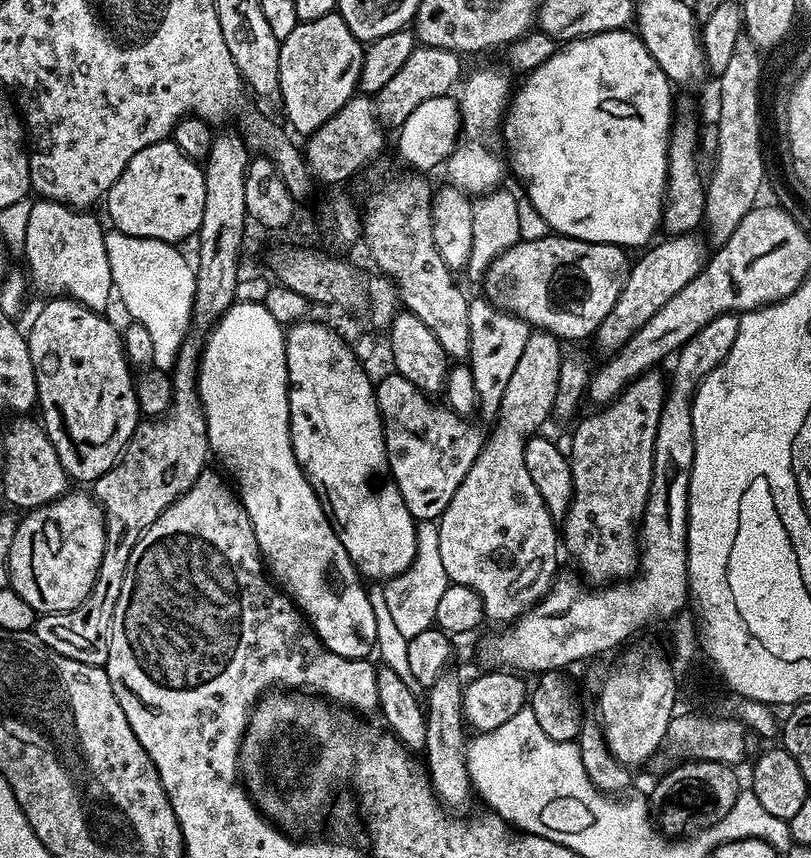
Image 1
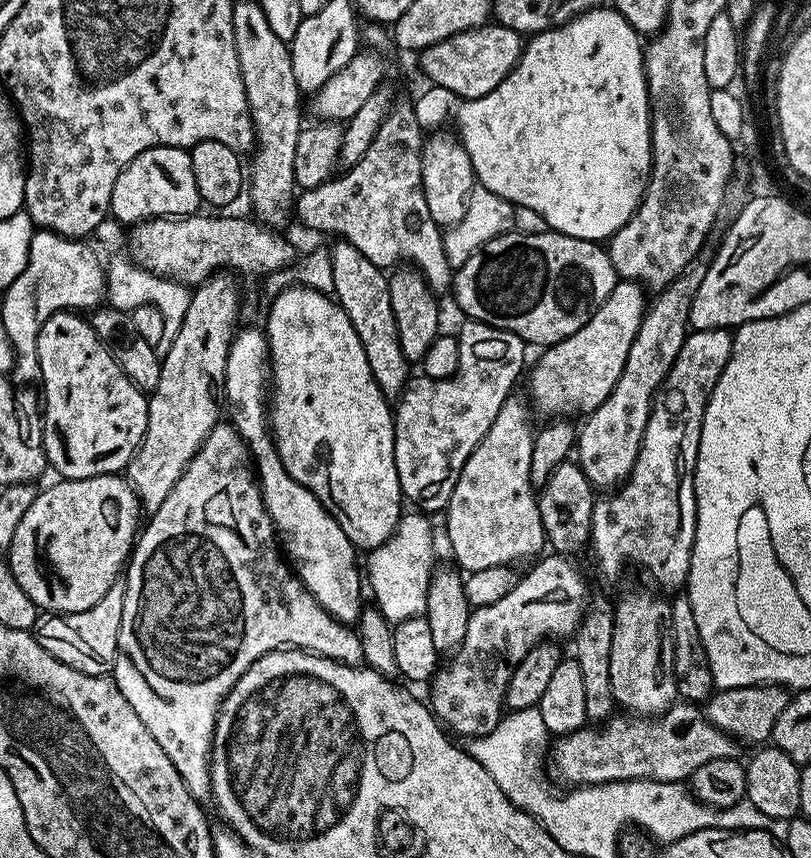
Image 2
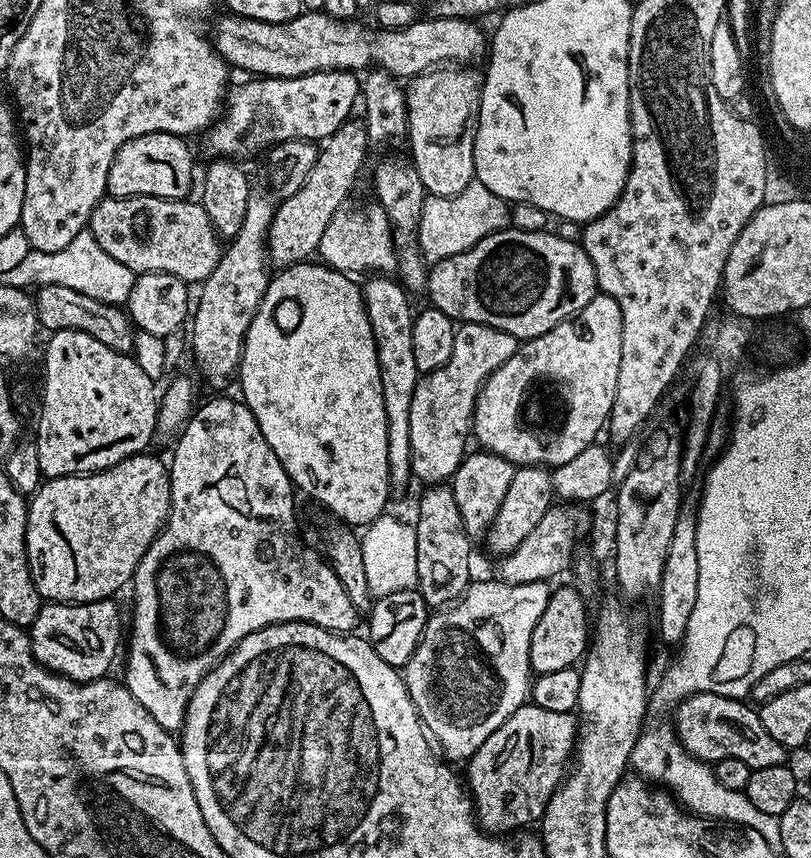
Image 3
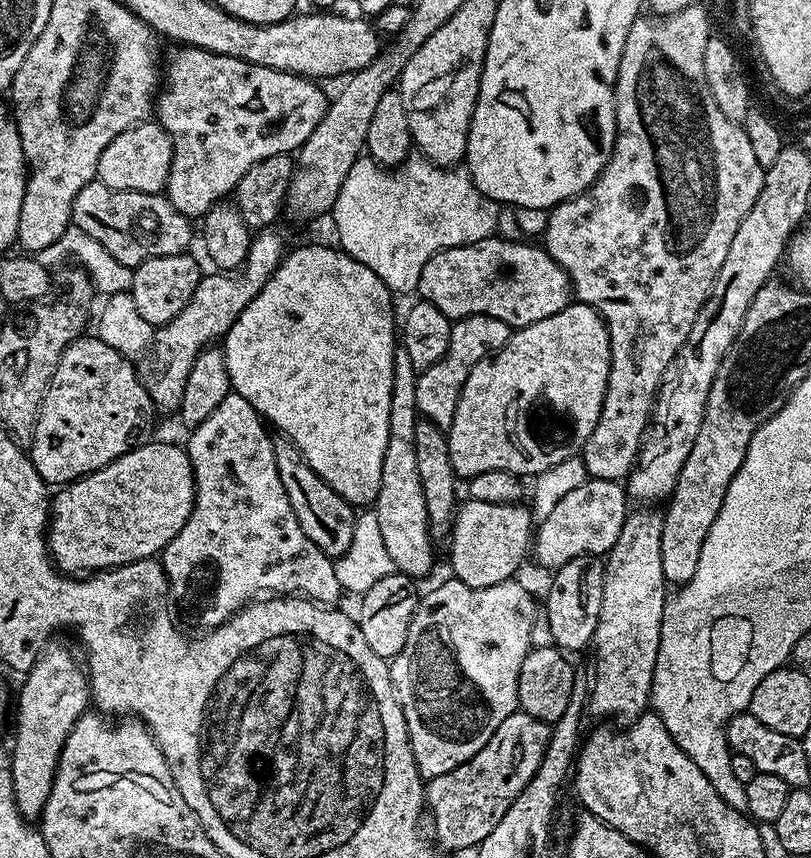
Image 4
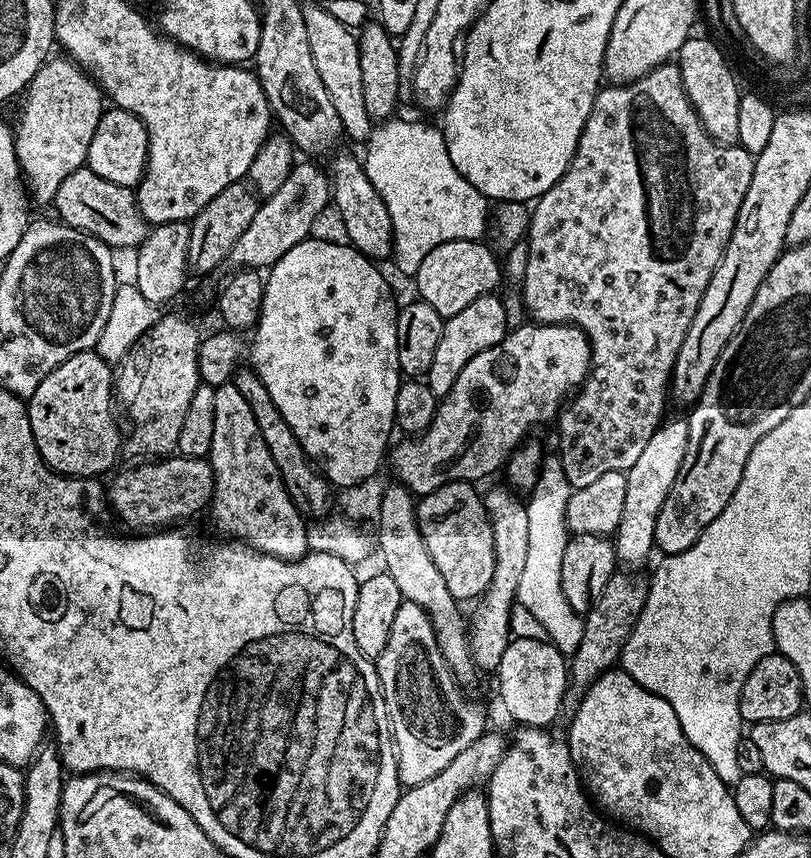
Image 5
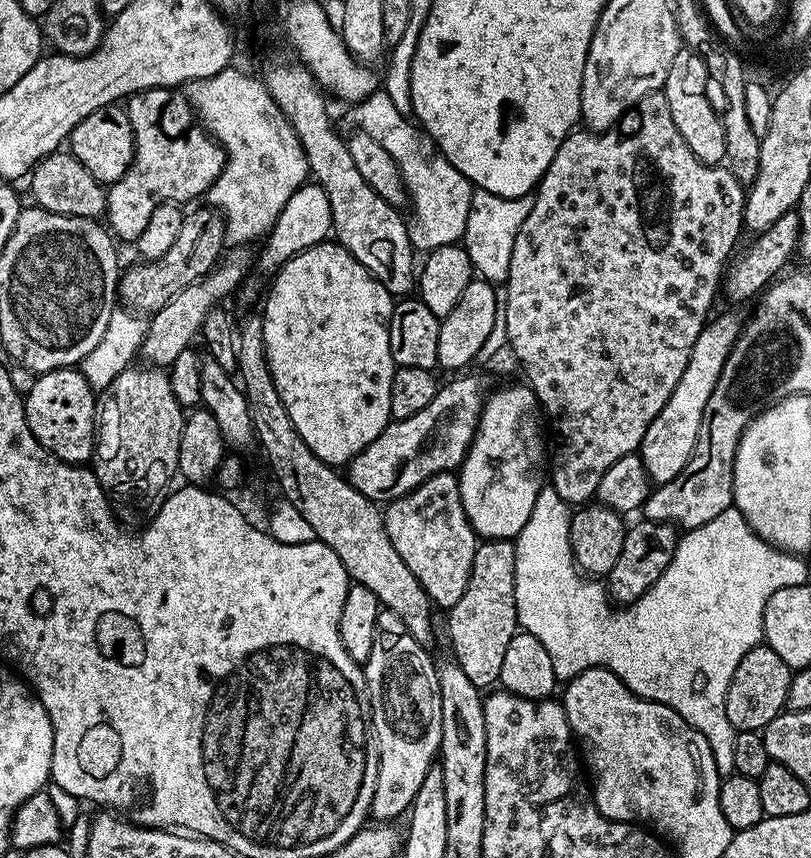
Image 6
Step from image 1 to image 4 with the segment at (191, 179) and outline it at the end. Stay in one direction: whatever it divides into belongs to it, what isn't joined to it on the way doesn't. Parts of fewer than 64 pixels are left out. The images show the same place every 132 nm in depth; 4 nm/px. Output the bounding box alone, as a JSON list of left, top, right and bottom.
[96,122,172,194]

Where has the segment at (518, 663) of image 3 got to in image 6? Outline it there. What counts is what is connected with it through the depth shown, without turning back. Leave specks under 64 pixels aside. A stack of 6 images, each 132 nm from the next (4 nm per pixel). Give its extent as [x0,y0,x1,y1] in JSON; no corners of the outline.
[362,611,442,822]

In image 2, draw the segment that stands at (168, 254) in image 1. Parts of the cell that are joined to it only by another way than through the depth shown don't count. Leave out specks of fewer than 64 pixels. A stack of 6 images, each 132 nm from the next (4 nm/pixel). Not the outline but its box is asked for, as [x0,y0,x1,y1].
[94,218,192,354]

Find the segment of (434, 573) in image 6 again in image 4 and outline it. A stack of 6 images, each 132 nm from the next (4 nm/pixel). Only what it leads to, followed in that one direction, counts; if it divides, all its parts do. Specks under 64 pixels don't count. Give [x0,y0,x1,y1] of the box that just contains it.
[447,498,534,588]

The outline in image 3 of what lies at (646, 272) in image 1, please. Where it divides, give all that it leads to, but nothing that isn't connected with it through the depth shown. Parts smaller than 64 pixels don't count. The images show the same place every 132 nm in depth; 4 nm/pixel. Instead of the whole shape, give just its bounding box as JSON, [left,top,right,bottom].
[472,294,622,470]

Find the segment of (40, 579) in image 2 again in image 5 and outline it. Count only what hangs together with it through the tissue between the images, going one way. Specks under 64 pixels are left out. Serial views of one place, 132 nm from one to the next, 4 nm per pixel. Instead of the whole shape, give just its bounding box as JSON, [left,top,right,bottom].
[107,454,214,534]

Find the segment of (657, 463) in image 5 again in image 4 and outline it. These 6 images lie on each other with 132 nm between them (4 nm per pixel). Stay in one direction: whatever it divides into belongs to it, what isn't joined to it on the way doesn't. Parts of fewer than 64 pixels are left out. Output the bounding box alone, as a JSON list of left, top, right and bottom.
[587,506,670,722]

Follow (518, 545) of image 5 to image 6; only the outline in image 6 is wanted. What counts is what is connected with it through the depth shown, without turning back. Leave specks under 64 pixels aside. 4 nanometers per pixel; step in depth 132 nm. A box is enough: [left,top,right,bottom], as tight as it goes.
[447,539,518,690]

